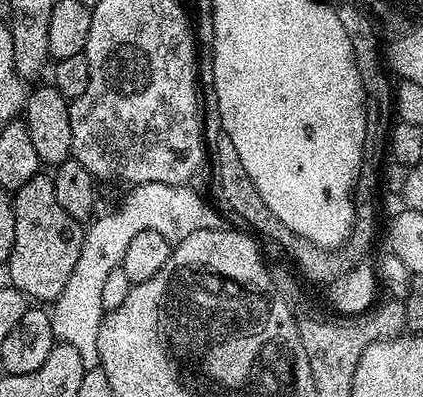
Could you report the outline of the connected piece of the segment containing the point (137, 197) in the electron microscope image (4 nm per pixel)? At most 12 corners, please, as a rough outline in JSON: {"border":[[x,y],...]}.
{"border":[[142,182],[87,223],[50,306],[57,343],[100,364],[100,289],[138,232],[179,244],[225,215],[188,184]]}

